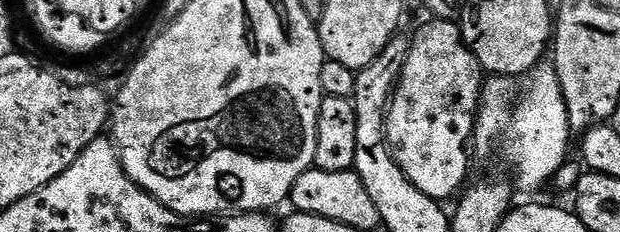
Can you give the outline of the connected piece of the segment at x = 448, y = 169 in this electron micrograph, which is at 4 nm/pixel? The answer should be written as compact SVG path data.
M437 18L430 22L410 40L408 62L404 62L404 70L390 97L390 107L386 109L386 145L400 170L404 170L408 182L412 182L420 194L446 202L449 196L457 197L467 183L466 171L470 168L470 147L474 124L478 120L484 73L478 59L463 44L462 29L457 23Z

